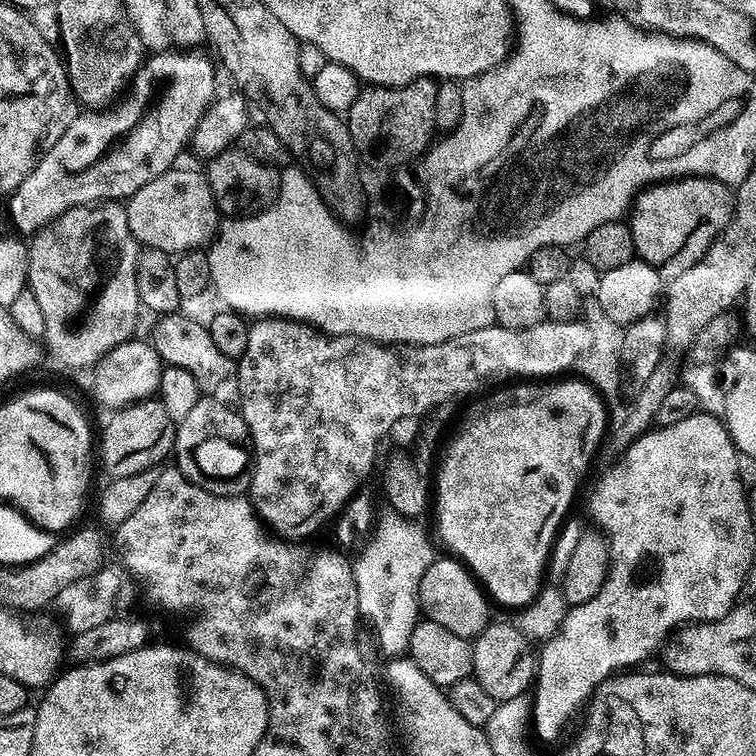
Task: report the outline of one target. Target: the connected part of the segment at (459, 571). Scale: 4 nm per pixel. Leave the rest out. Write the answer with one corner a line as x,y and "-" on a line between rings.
433,559
426,574
422,574
418,582
417,594
420,610
427,619
438,622
438,626
446,626
446,630
458,634
463,640
471,641
490,623
490,616
488,616
490,600
476,577
459,559
447,559

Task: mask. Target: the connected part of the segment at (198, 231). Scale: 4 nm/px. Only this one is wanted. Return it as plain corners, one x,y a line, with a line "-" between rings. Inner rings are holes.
173,166
158,174
154,182
146,182
126,201
128,225
137,245
179,254
200,250
215,237
218,231
216,199
203,171

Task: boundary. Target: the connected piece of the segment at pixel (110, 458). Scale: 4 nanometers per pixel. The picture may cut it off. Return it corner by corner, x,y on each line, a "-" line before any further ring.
159,399
139,400
137,404
115,409
109,416
112,417
104,428
104,437
98,440
98,456
104,459
109,477
129,476
157,467
161,463
159,460
173,451
174,421
166,414
166,406
162,406

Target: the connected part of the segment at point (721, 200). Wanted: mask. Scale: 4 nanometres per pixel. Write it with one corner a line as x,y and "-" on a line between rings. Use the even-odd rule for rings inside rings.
681,176
648,184
643,190
637,191
630,208
630,227
636,256
654,266
654,270
658,270
664,278
671,278
690,270
690,266
699,262
702,254
706,254
708,247
730,222
733,203
733,189
720,180
712,179
711,176

